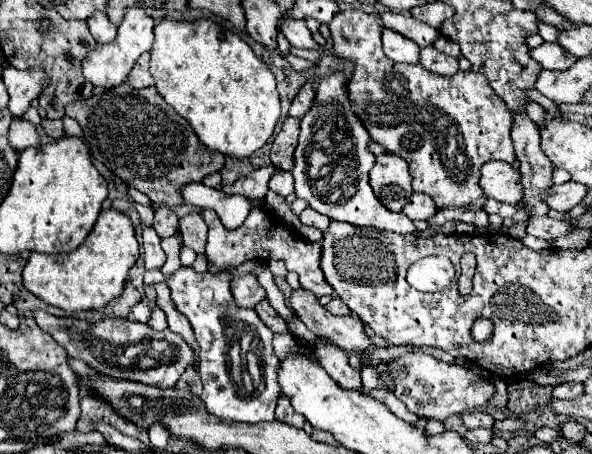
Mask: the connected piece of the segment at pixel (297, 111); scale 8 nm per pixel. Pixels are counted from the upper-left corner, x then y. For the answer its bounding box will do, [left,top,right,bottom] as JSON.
[289,82,315,120]

